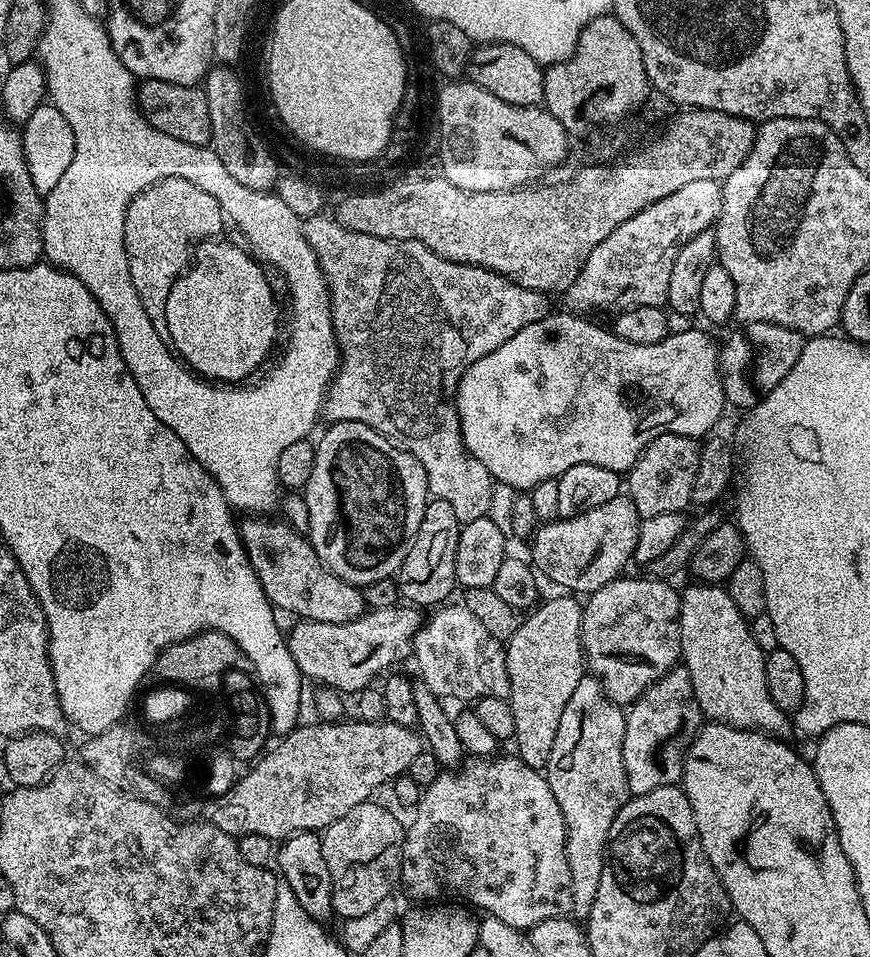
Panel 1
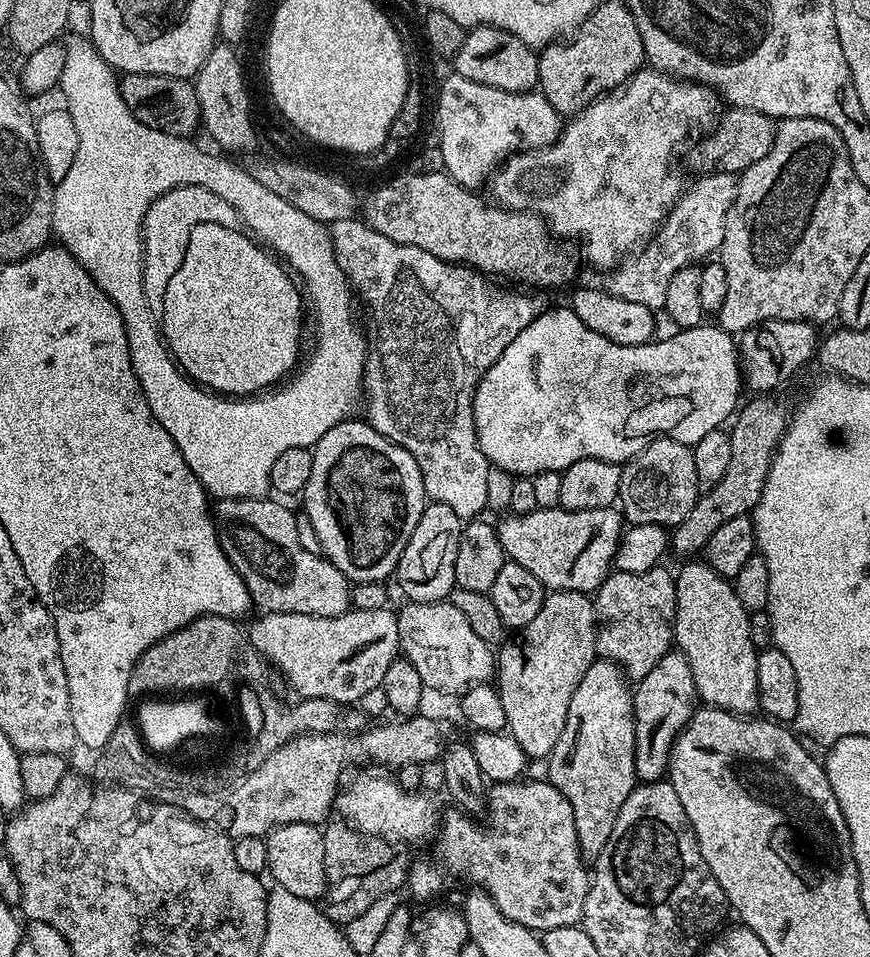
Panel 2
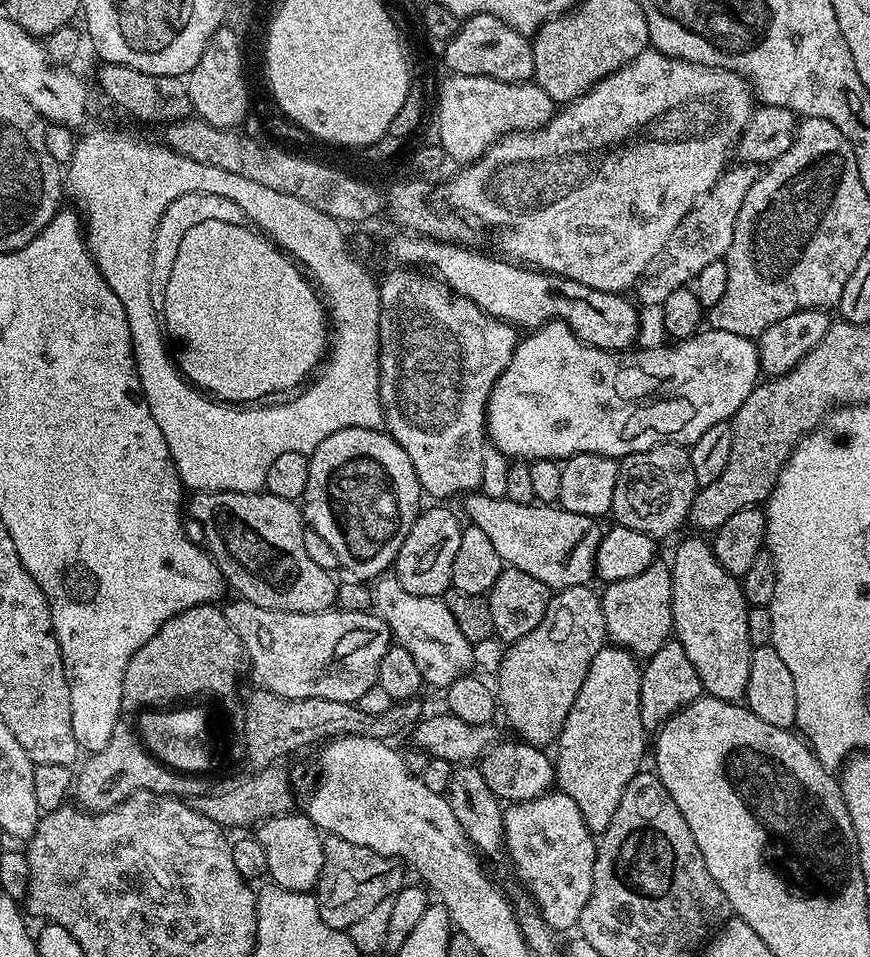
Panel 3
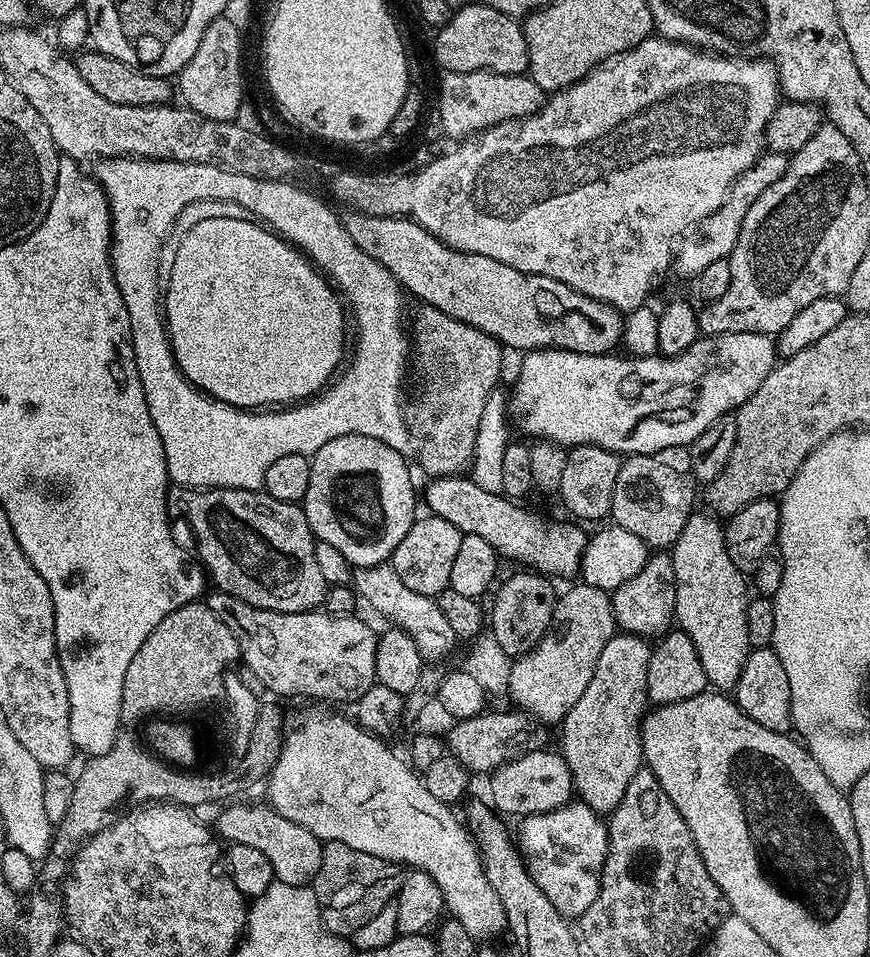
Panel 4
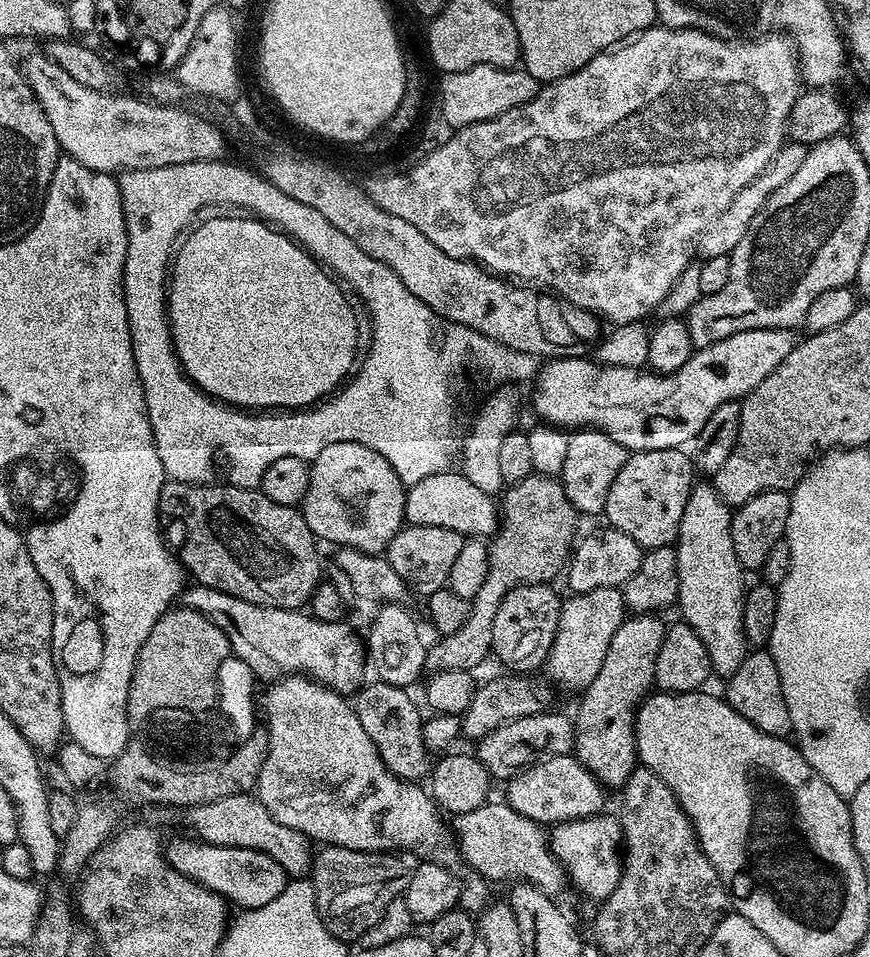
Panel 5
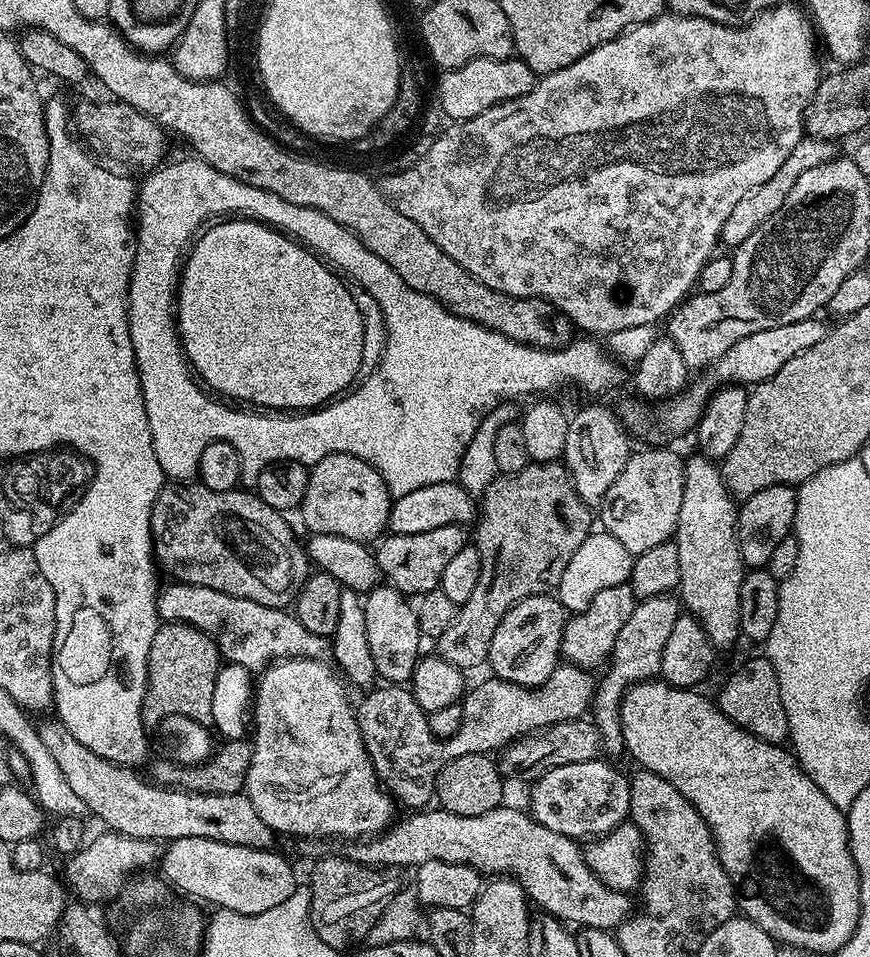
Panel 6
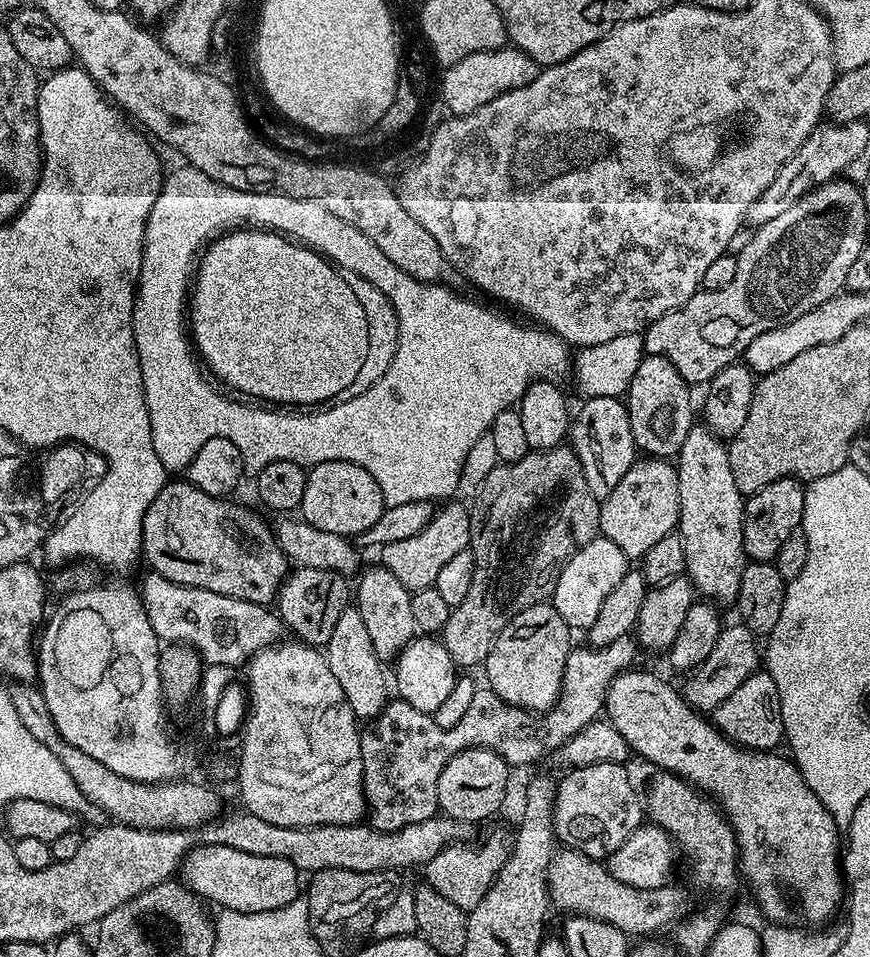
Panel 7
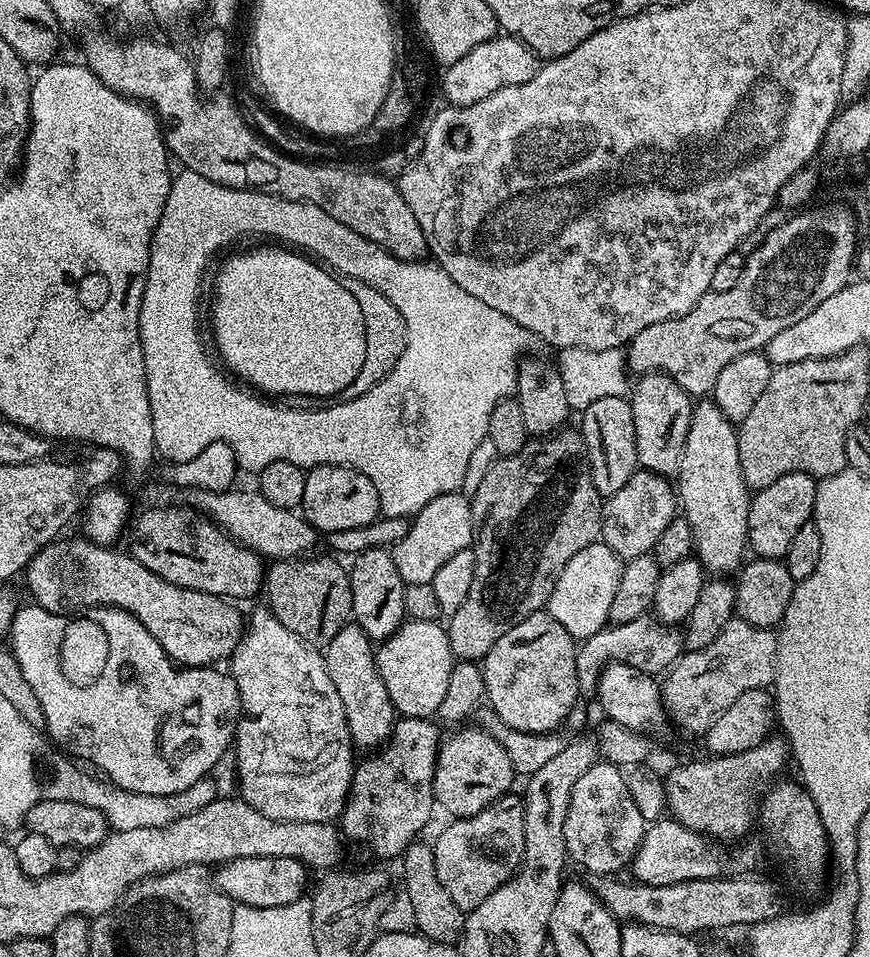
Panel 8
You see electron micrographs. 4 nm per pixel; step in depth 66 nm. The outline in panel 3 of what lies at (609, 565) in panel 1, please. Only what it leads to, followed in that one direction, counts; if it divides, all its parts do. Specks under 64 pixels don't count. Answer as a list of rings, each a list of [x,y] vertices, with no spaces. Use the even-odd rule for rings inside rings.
[[[477,490],[463,497],[467,523],[490,537],[498,558],[510,568],[526,570],[550,590],[591,585],[596,576],[596,555],[605,529],[594,516],[574,514],[559,506],[523,504],[506,498],[490,498]]]

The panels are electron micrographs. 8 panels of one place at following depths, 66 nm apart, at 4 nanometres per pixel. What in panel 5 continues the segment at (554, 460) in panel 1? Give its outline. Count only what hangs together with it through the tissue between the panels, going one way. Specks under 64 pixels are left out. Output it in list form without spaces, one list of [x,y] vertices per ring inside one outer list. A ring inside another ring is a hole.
[[[755,328],[754,330],[742,330],[742,334],[730,334],[730,338],[722,338],[722,342],[714,342],[705,348],[697,348],[692,353],[692,357],[686,362],[686,366],[682,366],[673,372],[657,374],[651,370],[644,368],[627,368],[626,366],[614,366],[613,364],[599,364],[593,359],[583,360],[580,354],[572,356],[561,356],[552,358],[547,361],[548,364],[539,369],[538,375],[535,377],[536,384],[536,412],[540,415],[539,419],[546,424],[554,424],[557,428],[565,430],[579,430],[582,428],[597,428],[599,432],[606,433],[610,438],[614,438],[614,442],[618,442],[629,453],[645,452],[646,450],[662,450],[663,448],[678,448],[687,445],[696,439],[696,435],[702,430],[702,426],[706,426],[706,418],[710,418],[710,414],[714,414],[714,410],[718,410],[718,406],[722,406],[726,402],[741,401],[747,396],[750,390],[754,390],[754,386],[758,386],[758,382],[762,382],[762,378],[766,378],[766,374],[770,374],[782,362],[782,358],[786,358],[786,354],[790,354],[790,350],[798,343],[797,333],[792,330],[783,328]]]

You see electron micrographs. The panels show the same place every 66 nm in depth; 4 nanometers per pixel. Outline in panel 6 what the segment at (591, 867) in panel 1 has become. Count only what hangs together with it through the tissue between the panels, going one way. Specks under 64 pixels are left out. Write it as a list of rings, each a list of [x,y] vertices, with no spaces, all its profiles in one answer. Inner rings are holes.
[[[665,594],[651,596],[637,603],[635,610],[626,618],[626,626],[618,630],[618,638],[612,647],[612,655],[607,661],[608,673],[599,677],[596,694],[592,698],[591,707],[596,708],[594,723],[600,735],[600,746],[605,753],[625,751],[620,725],[620,703],[625,692],[635,684],[660,676],[662,666],[662,649],[670,638],[670,629],[682,614],[682,605],[675,595]]]

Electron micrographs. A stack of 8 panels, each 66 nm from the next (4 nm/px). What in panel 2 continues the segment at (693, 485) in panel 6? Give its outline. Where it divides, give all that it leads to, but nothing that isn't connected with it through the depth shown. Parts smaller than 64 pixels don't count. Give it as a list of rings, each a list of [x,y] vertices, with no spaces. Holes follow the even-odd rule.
[[[684,562],[680,573],[675,573],[676,582],[676,626],[674,644],[690,662],[694,674],[696,695],[709,708],[721,708],[735,712],[738,716],[755,713],[760,707],[758,694],[758,658],[757,649],[750,638],[749,612],[742,606],[733,581],[727,576],[718,575],[709,564],[703,562]]]

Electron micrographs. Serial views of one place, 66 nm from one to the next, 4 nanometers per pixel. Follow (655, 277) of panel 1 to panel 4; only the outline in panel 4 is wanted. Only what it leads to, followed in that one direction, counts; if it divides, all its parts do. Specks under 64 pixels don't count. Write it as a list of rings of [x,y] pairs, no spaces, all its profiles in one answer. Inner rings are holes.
[[[768,150],[761,154],[757,158],[756,164],[747,168],[732,183],[732,189],[729,190],[728,197],[724,199],[722,207],[711,212],[705,220],[700,221],[679,241],[674,252],[674,272],[680,276],[695,278],[713,262],[727,260],[738,242],[738,234],[742,230],[742,218],[746,218],[746,210],[750,210],[750,206],[754,204],[758,194],[762,194],[762,190],[766,190],[766,186],[770,186],[778,178],[782,178],[782,174],[786,172],[788,161],[789,157],[783,152]]]

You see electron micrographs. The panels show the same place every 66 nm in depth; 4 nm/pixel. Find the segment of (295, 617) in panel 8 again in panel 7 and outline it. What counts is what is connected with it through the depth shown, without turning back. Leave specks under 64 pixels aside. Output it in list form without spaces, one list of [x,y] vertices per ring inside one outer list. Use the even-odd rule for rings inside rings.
[[[301,568],[289,571],[284,577],[278,593],[278,615],[285,629],[293,632],[297,641],[309,646],[325,646],[341,617],[344,608],[350,604],[350,584],[338,572],[321,568]]]

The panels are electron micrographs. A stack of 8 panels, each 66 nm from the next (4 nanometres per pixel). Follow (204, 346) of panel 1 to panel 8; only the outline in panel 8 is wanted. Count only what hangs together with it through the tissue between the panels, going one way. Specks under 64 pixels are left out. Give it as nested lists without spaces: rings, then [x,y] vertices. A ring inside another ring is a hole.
[[[284,246],[272,247],[276,248],[252,248],[230,257],[216,276],[216,289],[212,292],[212,336],[224,359],[223,367],[233,377],[241,376],[245,385],[253,384],[248,386],[261,388],[256,389],[261,393],[269,392],[264,394],[272,398],[336,396],[332,398],[352,400],[361,396],[390,371],[402,350],[406,350],[408,331],[402,314],[395,310],[364,312],[351,290],[323,263]]]

